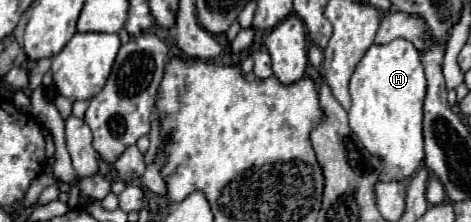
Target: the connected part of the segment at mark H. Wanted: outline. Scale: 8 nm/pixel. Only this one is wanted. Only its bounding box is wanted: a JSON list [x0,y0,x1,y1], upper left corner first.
[349,39,425,181]

